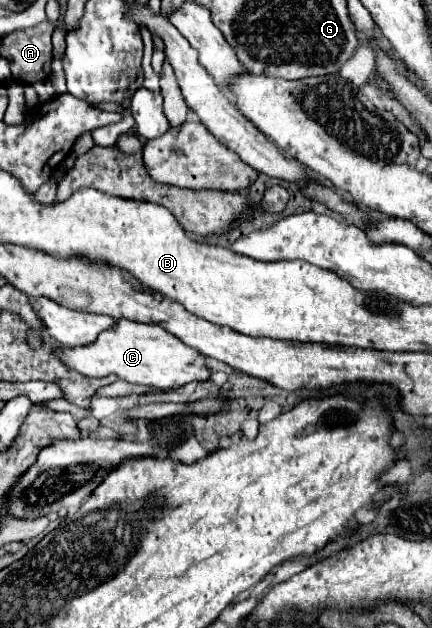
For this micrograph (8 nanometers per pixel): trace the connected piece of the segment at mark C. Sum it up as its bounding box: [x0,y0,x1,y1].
[60,319,212,391]

